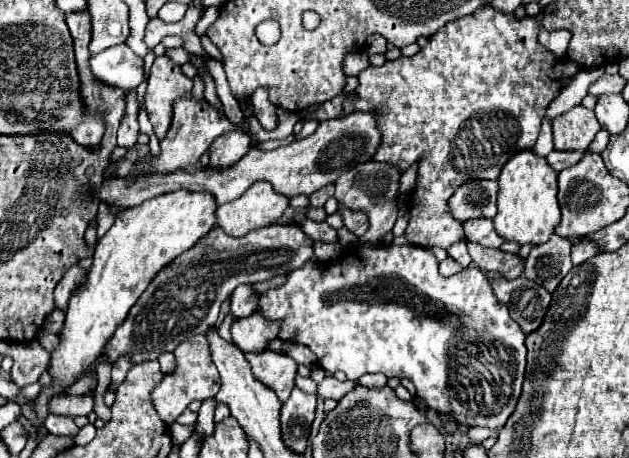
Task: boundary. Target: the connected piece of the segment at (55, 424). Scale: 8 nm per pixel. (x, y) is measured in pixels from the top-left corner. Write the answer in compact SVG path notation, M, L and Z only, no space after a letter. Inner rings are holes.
M49 414L45 418L45 428L49 430L49 434L55 436L75 436L79 432L71 416L55 416L55 414Z

